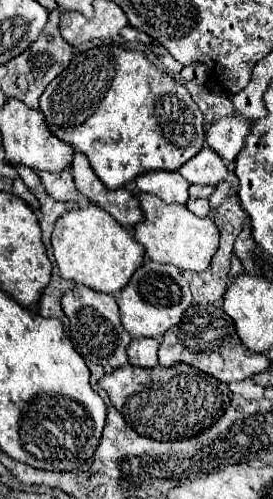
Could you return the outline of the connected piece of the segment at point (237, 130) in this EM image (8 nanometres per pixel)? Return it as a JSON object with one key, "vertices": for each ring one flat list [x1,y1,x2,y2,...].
{"vertices":[[227,115,227,119,217,119,207,125,207,145,215,149,229,165,235,161,237,153,243,149,245,137,249,133,249,123,237,115]]}

